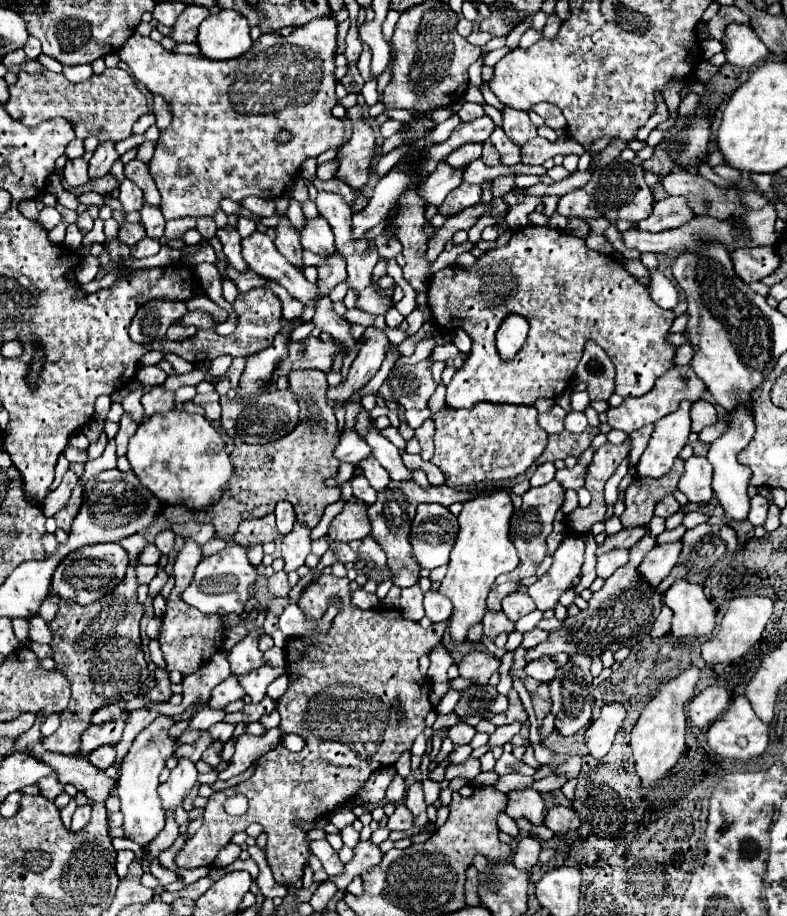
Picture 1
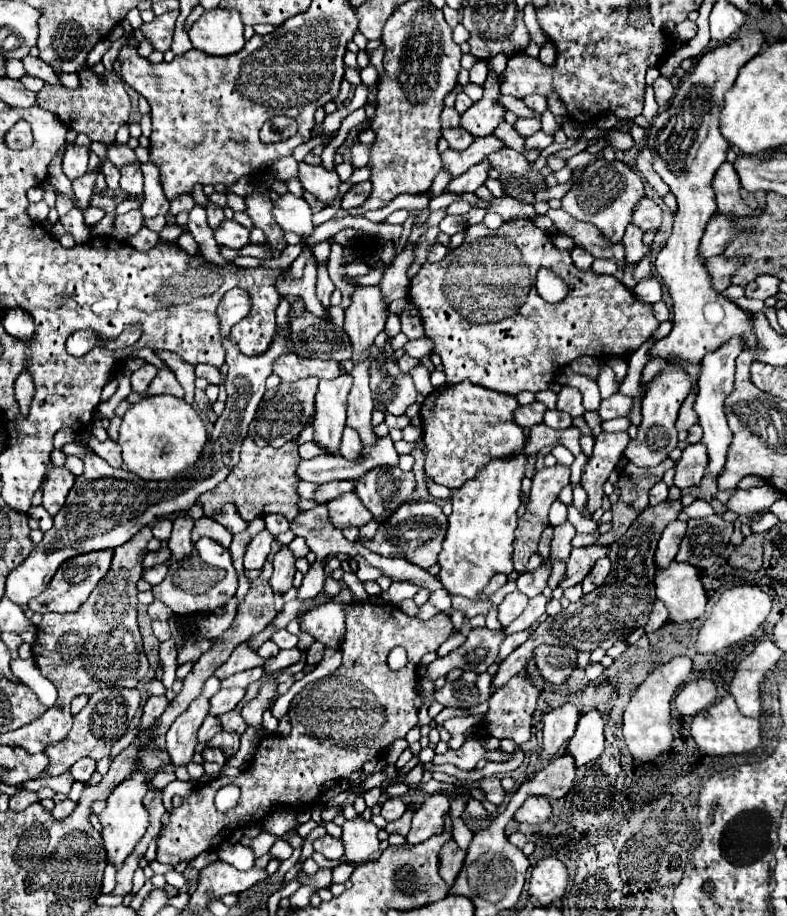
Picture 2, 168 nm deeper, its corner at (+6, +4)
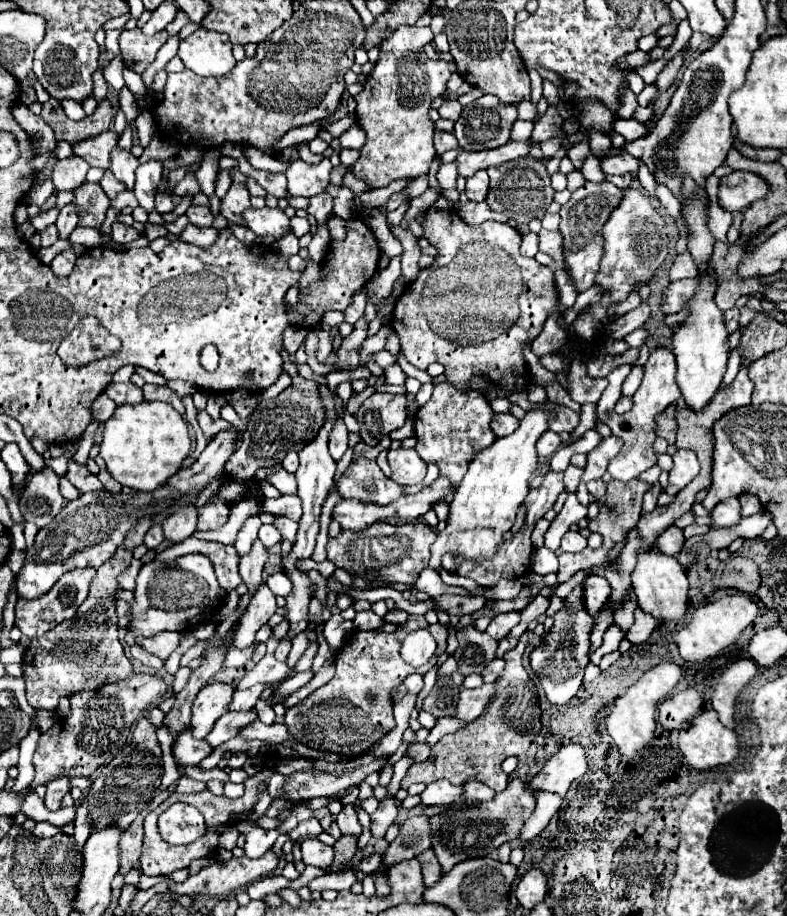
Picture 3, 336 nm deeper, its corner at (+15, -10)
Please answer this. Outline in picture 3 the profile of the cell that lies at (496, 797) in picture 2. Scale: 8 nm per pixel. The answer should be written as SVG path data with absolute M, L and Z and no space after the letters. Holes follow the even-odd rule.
M445 779L427 785L427 789L421 793L421 805L445 805L451 801L457 801L461 797L463 787L453 787L451 783L445 783Z

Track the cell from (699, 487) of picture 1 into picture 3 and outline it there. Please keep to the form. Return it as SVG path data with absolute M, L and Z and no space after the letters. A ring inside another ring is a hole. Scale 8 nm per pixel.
M679 449L673 455L673 469L669 471L669 485L665 487L665 493L675 497L683 487L687 487L699 473L699 461L695 451Z

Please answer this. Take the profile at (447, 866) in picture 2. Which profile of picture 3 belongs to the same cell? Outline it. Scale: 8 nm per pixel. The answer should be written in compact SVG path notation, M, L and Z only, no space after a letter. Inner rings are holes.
M431 849L423 851L421 855L417 855L419 863L421 863L421 871L423 871L423 883L425 887L433 887L433 883L437 883L437 879L441 879L441 865L437 863L437 857L433 855Z

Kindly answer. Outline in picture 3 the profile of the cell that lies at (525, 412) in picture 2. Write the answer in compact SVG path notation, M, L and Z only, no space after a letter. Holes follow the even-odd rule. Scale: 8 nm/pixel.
M495 413L493 421L491 421L491 429L497 437L505 437L517 429L517 423L519 423L519 419L515 419L509 413Z

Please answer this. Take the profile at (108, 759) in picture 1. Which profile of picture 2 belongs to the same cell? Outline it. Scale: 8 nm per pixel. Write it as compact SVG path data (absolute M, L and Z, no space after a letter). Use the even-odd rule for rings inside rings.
M82 757L82 761L70 767L70 773L76 781L88 781L94 771L96 771L96 761L92 757Z

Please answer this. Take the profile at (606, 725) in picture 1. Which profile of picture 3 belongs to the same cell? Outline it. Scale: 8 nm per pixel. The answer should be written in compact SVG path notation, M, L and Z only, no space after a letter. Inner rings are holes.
M567 745L561 747L545 767L525 785L527 791L549 791L565 797L569 785L583 777L587 771L587 757L581 745Z

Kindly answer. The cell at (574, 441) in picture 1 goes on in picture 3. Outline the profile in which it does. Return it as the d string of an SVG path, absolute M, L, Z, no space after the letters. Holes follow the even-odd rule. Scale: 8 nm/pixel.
M569 465L564 472L564 477L567 477L565 482L565 489L567 491L577 491L577 485L581 481L581 475L583 475L583 469L577 469L573 465Z

